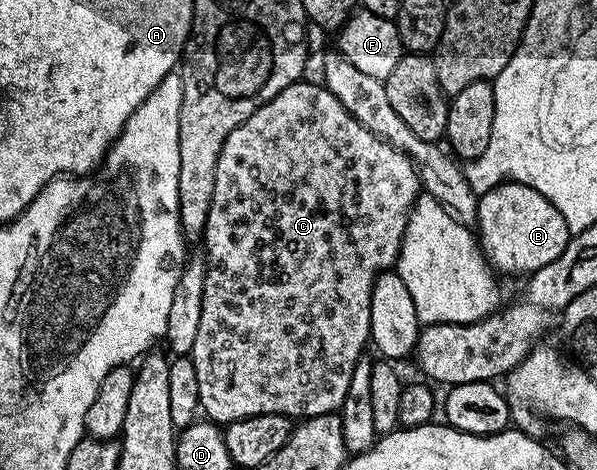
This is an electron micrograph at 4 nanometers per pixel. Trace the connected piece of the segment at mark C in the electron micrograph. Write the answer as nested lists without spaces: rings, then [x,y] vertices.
[[[308,79],[279,91],[275,99],[263,103],[263,107],[256,109],[242,125],[231,131],[231,135],[227,135],[227,143],[223,143],[223,151],[219,151],[219,163],[215,167],[215,195],[211,195],[211,211],[205,224],[203,256],[206,279],[203,283],[199,333],[191,354],[193,373],[197,376],[197,397],[205,412],[202,414],[208,420],[228,423],[251,415],[283,415],[304,419],[340,410],[347,387],[351,387],[355,363],[366,352],[370,340],[373,281],[378,273],[396,266],[409,216],[421,192],[421,181],[411,159],[403,155],[403,151],[391,147],[391,143],[367,131],[367,127],[355,120],[347,107],[343,107],[343,103],[339,103],[339,99],[335,99],[324,84],[312,85]]]

